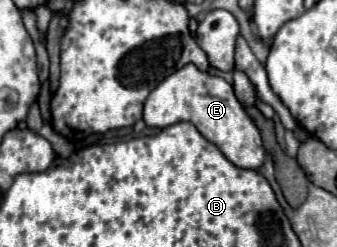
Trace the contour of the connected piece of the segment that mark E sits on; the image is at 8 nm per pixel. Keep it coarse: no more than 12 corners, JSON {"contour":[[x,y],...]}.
{"contour":[[188,63],[146,99],[148,127],[180,121],[258,169],[254,121],[218,75]]}

